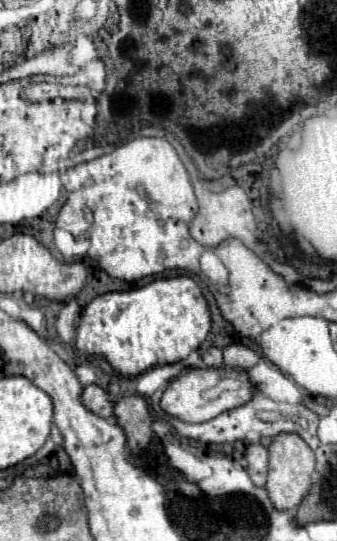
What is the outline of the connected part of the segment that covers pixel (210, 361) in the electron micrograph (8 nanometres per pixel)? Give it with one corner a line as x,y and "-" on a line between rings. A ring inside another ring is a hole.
210,347
202,353
202,361
206,367
222,367
222,351
218,347

